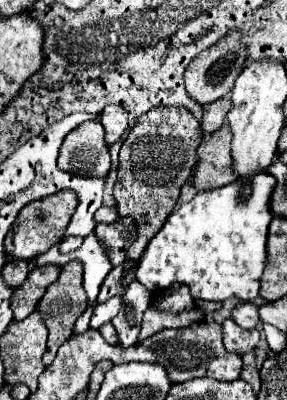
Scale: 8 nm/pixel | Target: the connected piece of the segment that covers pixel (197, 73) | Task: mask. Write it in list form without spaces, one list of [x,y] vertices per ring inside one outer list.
[[[239,32],[227,34],[215,46],[201,52],[185,70],[185,88],[189,98],[201,106],[207,106],[219,98],[229,96],[235,84],[235,76],[239,76],[239,66],[245,64],[245,58],[247,58],[247,50],[239,40]]]

